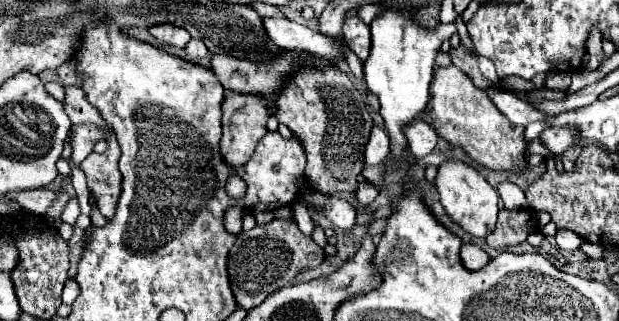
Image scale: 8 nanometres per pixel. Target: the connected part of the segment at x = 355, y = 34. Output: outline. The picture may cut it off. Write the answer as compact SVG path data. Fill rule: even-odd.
M347 17L343 23L343 37L351 47L351 51L365 63L371 49L369 25L365 25L359 17Z

